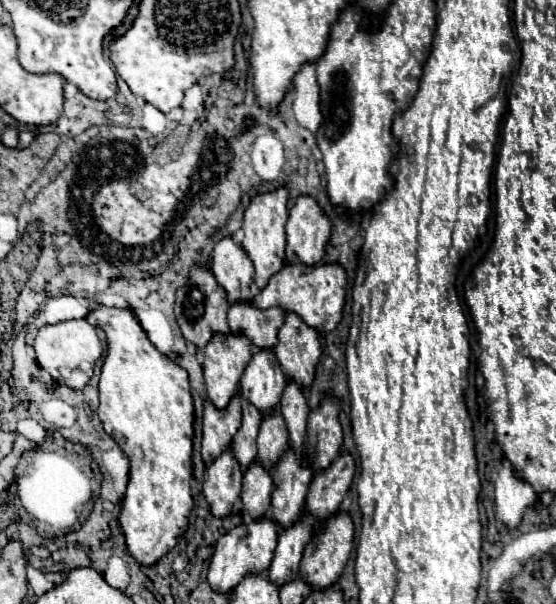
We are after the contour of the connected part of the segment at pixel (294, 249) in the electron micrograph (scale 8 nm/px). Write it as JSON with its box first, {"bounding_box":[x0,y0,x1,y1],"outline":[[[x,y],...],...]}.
{"bounding_box":[287,196,331,266],"outline":[[[299,196],[287,220],[287,264],[315,266],[323,260],[331,222],[309,196]]]}

